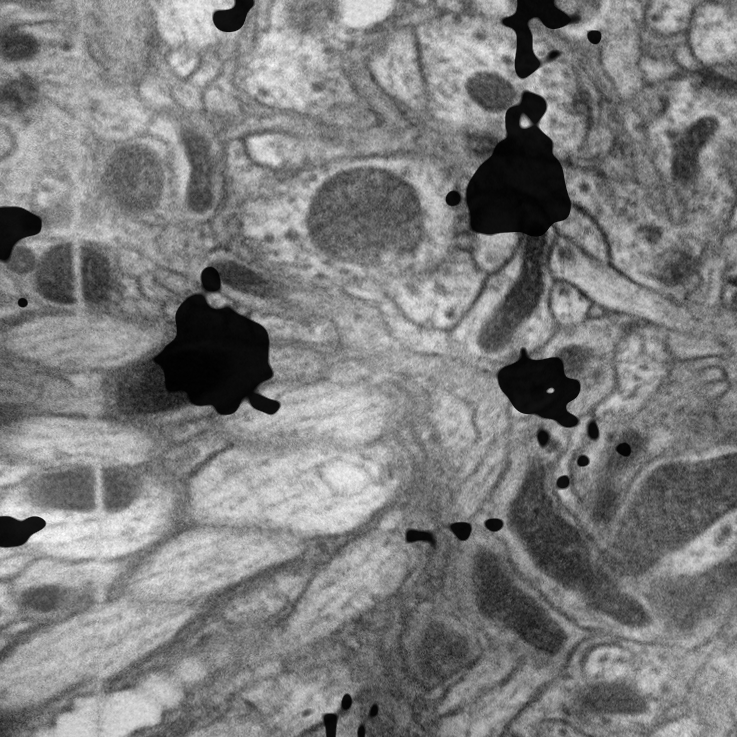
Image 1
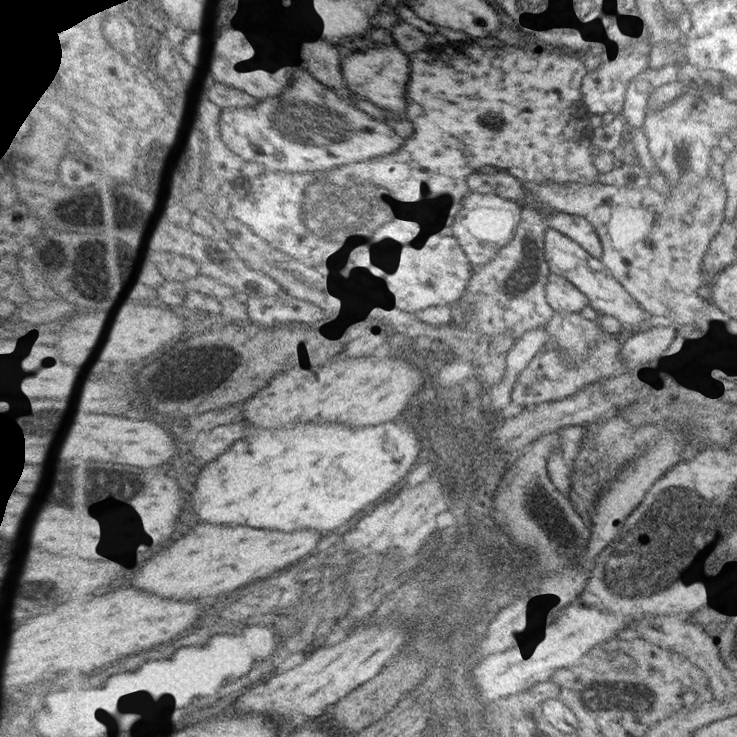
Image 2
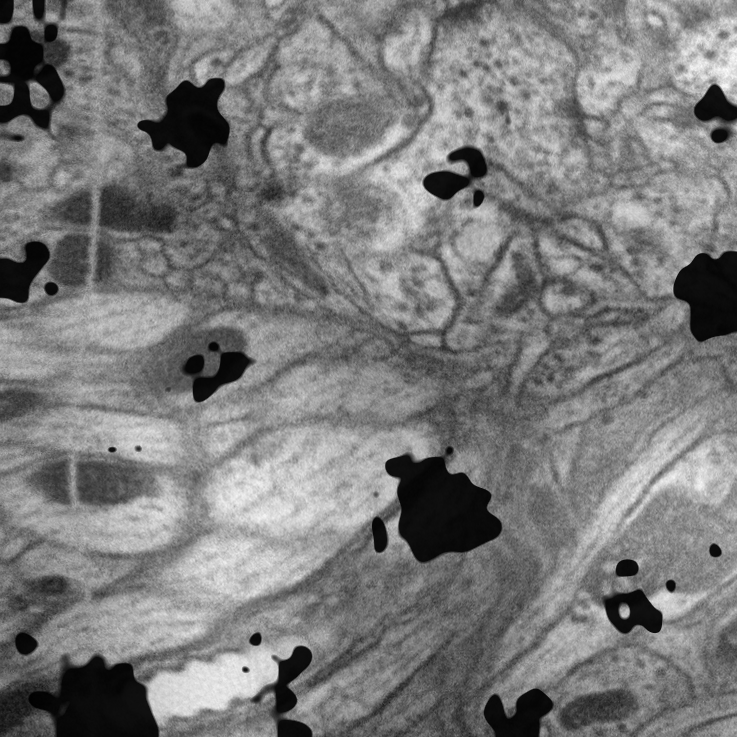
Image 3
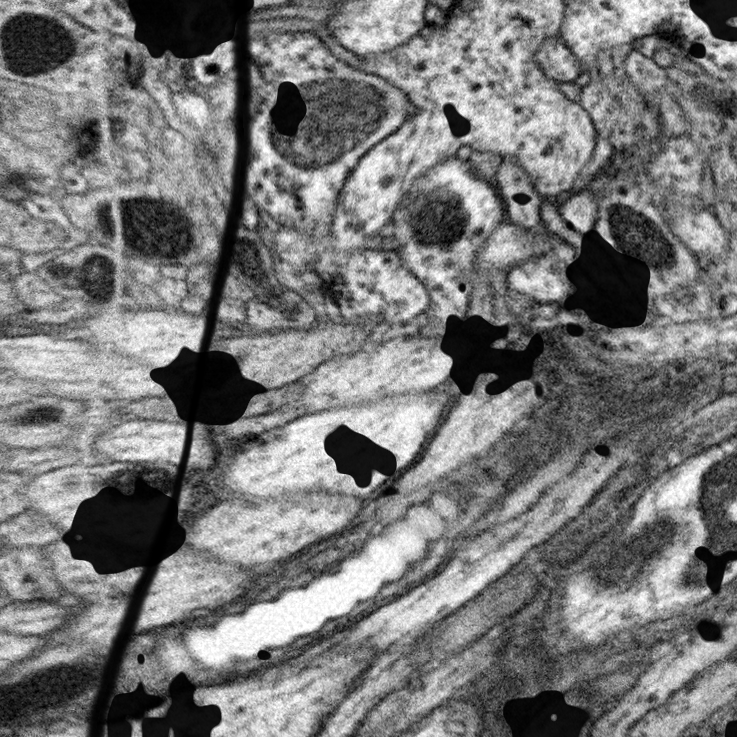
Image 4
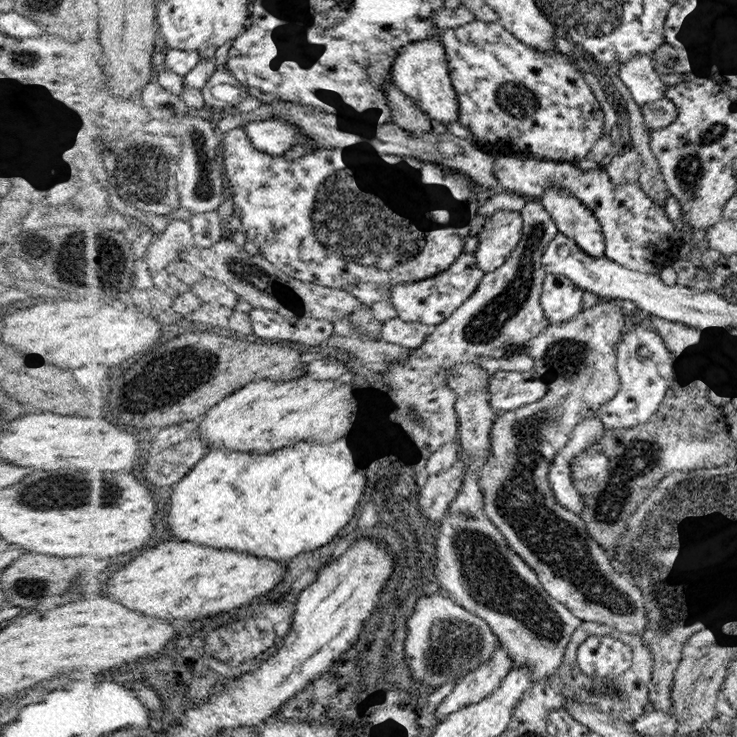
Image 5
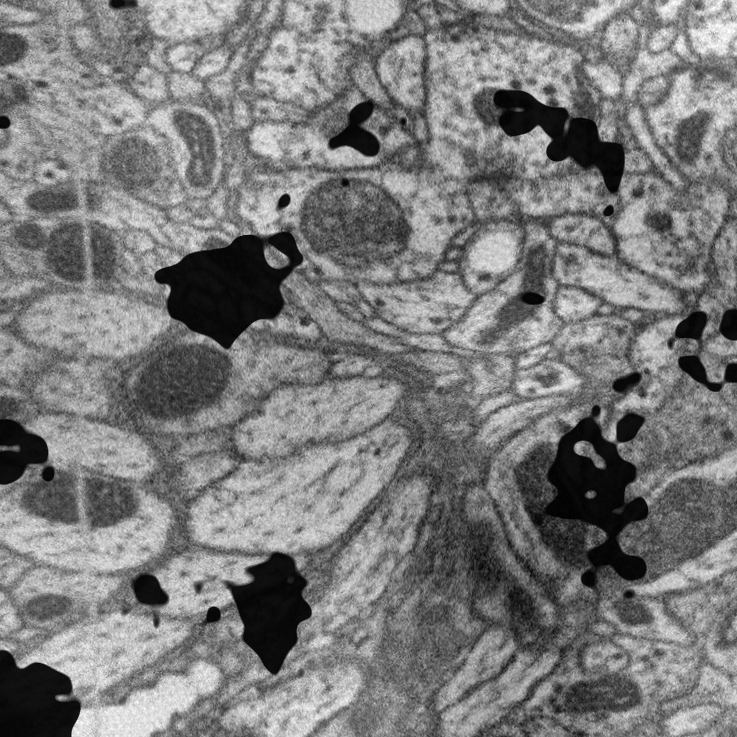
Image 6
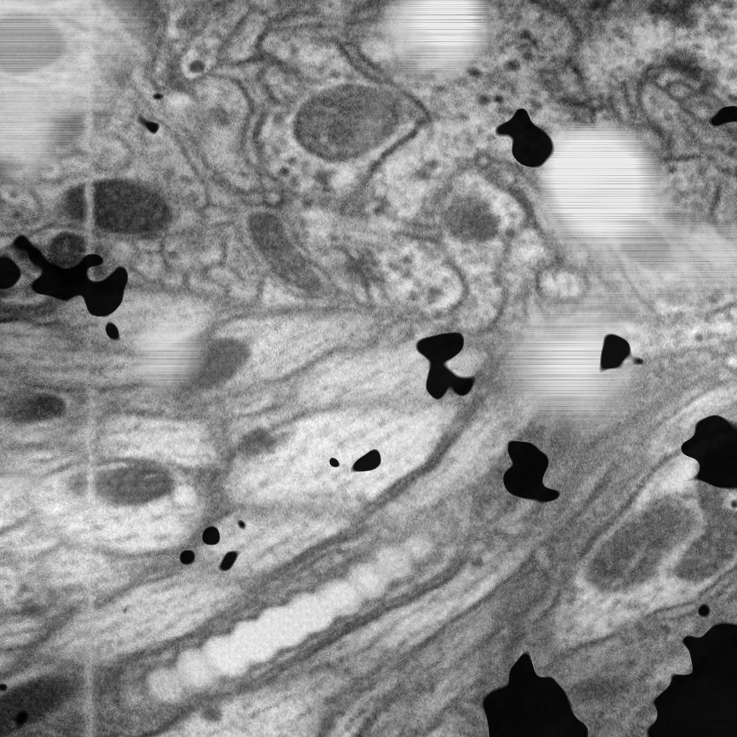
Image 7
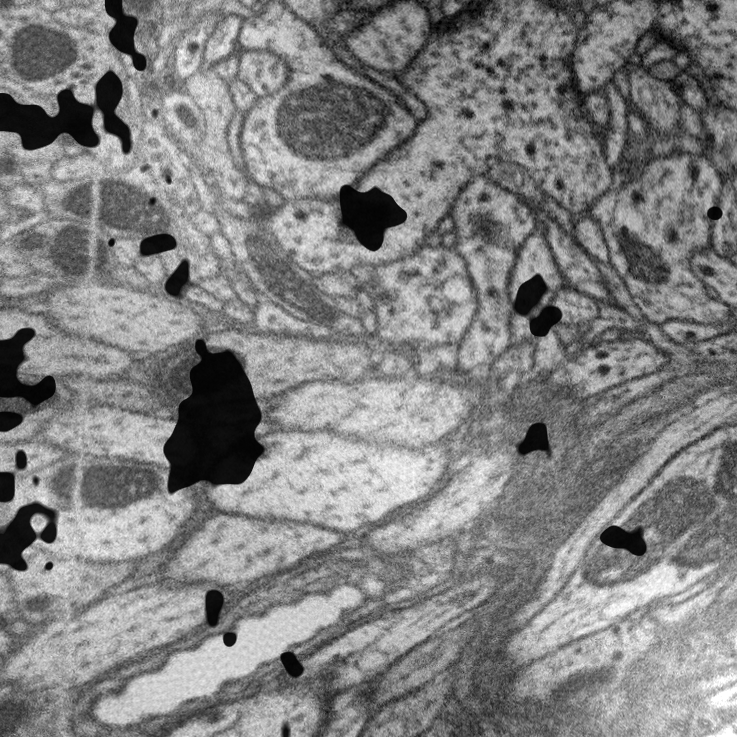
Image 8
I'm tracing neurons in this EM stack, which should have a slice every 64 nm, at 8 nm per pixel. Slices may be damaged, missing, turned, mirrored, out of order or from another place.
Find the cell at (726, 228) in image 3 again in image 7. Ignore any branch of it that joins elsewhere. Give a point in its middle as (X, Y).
(731, 195)

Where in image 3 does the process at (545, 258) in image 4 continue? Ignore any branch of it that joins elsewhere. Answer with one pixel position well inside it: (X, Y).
(562, 299)

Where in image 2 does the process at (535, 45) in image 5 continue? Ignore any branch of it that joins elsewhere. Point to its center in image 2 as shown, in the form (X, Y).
(460, 10)

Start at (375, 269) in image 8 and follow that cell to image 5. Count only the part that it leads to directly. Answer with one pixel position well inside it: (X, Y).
(432, 301)

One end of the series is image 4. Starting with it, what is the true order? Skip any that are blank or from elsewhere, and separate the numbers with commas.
4, 7, 8, 3, 2, 6, 1, 5

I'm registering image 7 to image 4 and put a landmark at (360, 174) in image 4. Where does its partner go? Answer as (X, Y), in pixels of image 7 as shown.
(386, 168)

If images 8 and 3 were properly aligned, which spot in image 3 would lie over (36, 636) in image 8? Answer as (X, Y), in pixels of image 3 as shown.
(60, 615)

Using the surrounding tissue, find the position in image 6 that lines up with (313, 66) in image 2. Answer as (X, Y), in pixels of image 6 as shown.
(353, 64)

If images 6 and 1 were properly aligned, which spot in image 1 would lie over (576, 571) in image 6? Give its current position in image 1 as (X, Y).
(575, 581)

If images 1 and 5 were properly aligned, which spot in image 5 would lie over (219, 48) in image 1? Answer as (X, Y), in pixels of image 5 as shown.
(217, 39)

